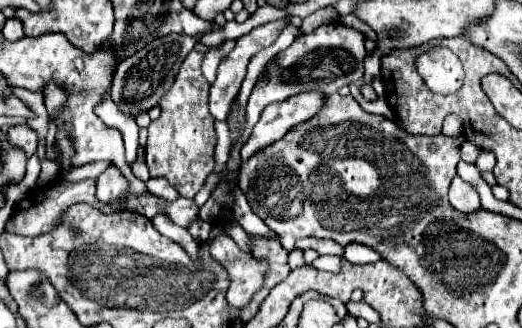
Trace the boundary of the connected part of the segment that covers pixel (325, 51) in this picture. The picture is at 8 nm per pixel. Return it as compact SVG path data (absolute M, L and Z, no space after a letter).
M328 23L328 25L320 25L318 29L314 29L310 35L300 35L296 37L296 41L282 53L278 53L264 69L264 73L258 77L252 95L248 99L246 105L246 129L242 133L242 139L238 141L238 145L234 145L234 151L230 155L228 161L228 173L230 173L230 192L234 194L235 177L234 169L240 165L240 157L238 151L240 147L246 143L246 139L252 133L254 123L260 119L260 113L266 105L270 103L280 103L286 101L292 95L298 93L310 93L310 91L318 91L322 95L332 95L336 93L340 87L348 85L348 83L358 83L362 81L364 75L364 61L366 57L366 49L364 49L364 35L356 29L344 27L342 23Z

